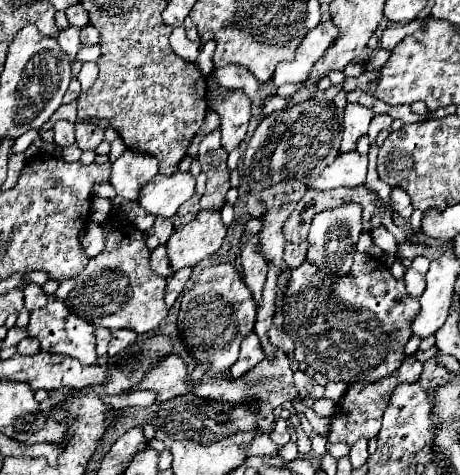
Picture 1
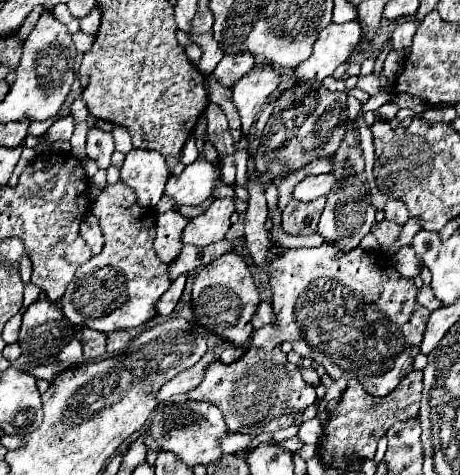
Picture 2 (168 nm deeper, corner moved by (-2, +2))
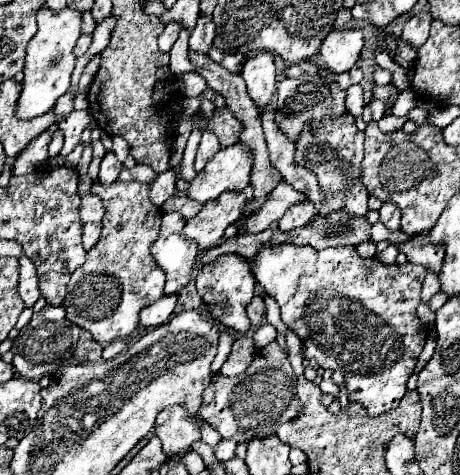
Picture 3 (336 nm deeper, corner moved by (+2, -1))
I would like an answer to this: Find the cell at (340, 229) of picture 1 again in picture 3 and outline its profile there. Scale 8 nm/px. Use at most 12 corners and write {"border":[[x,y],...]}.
{"border":[[354,116],[304,128],[296,162],[324,194],[319,213],[366,216],[364,132]]}

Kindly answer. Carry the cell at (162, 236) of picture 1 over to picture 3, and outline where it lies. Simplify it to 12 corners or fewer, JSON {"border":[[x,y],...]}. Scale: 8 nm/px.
{"border":[[164,214],[150,248],[166,272],[166,294],[188,284],[200,248],[184,236],[186,220]]}

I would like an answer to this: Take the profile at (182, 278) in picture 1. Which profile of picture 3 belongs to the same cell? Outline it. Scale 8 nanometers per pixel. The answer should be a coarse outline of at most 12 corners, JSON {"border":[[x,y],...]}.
{"border":[[178,294],[162,296],[140,312],[140,324],[168,322]]}

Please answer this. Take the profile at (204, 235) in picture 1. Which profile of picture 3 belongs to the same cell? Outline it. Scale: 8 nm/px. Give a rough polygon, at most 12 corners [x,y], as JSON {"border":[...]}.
{"border":[[242,192],[210,200],[184,226],[200,250],[214,248],[246,206]]}

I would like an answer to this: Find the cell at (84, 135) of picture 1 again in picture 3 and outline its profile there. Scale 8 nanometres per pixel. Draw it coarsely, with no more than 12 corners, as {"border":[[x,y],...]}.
{"border":[[106,152],[100,162],[102,184],[112,184],[118,178],[122,162],[114,152]]}

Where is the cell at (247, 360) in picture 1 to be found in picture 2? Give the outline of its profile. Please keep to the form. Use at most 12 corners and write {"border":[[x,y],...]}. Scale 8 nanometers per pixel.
{"border":[[284,249],[276,321],[332,379],[386,397],[430,311],[380,251]]}

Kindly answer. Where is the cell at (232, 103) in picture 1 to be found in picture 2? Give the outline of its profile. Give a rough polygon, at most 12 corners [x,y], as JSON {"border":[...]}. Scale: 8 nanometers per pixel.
{"border":[[254,65],[232,87],[242,135],[280,87],[272,65]]}

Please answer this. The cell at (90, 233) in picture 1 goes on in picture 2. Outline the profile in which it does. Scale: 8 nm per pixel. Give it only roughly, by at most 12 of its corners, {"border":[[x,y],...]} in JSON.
{"border":[[94,215],[84,217],[80,235],[94,255],[102,251],[104,239]]}

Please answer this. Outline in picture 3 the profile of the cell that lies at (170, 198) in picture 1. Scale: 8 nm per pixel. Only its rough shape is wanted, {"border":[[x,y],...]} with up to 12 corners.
{"border":[[222,148],[188,182],[186,196],[200,204],[250,182],[248,148]]}

